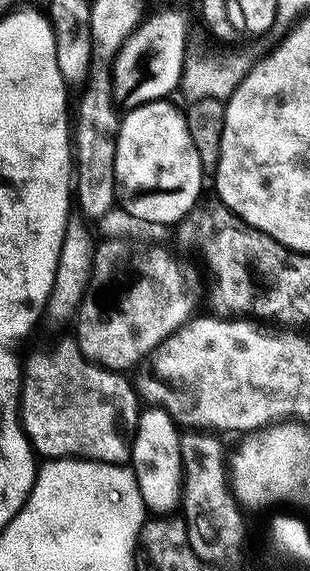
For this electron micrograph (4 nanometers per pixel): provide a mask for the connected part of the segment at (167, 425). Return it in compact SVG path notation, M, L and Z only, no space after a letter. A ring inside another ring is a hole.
M145 407L136 423L136 437L132 440L132 459L130 467L136 473L136 481L142 494L145 509L152 514L172 514L181 507L184 495L184 458L180 449L182 432L171 414L161 408Z

